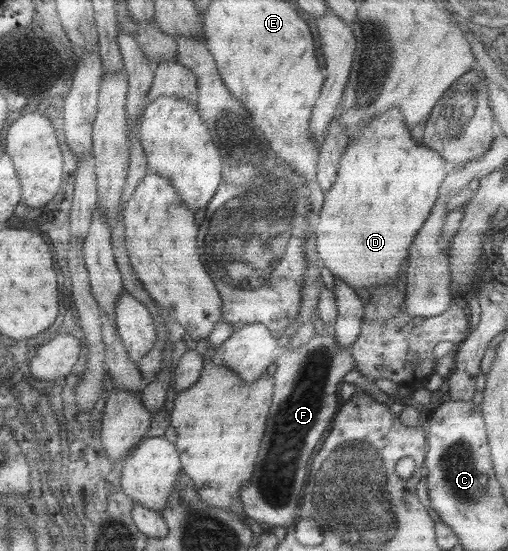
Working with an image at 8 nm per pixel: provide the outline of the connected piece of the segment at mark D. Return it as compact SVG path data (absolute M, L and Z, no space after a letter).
M390 108L370 119L358 135L346 143L338 161L336 177L328 191L323 192L318 225L313 232L315 252L323 267L354 290L362 288L370 292L394 283L405 268L408 242L428 217L445 173L444 159L430 147L416 146L398 109Z

